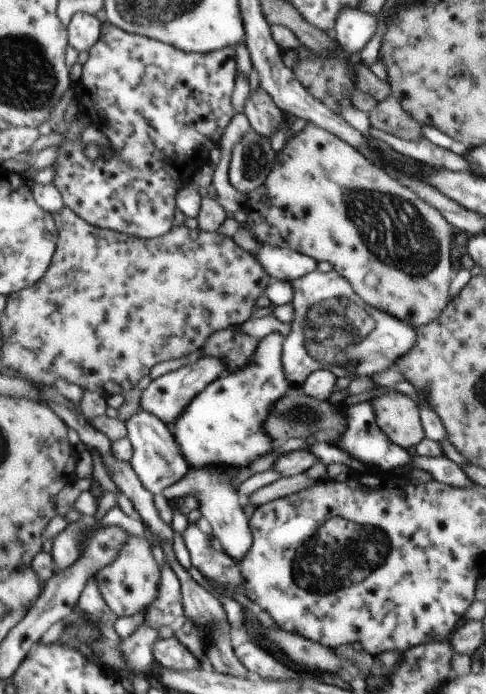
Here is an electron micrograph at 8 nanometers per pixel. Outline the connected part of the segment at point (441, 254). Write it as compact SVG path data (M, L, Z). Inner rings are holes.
M308 122L305 128L294 134L289 138L286 148L282 152L277 154L277 164L268 178L268 182L264 186L260 186L258 190L264 190L264 198L270 200L270 210L268 212L258 212L254 210L254 204L252 208L247 208L248 220L247 225L255 232L256 238L260 244L272 244L272 246L279 246L280 248L291 248L297 250L299 253L308 255L316 261L326 260L328 264L332 264L332 268L338 272L342 278L346 278L350 282L350 286L354 288L354 292L370 306L378 308L378 310L384 310L392 316L396 316L398 320L410 324L412 327L421 327L425 324L434 322L436 318L440 317L440 312L444 310L444 306L448 304L448 298L450 298L450 292L448 292L448 286L450 286L450 248L452 248L452 240L454 240L454 227L442 216L441 212L438 212L437 208L428 204L426 200L422 200L421 196L412 192L405 184L400 184L396 178L390 176L389 173L384 172L382 168L378 168L376 164L372 164L365 156L362 156L358 149L355 149L353 145L343 141L341 137L334 136L333 133L328 132L320 126Z

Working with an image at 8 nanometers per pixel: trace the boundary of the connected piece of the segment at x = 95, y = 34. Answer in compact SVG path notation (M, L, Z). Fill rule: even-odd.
M78 12L69 30L70 44L79 52L91 51L104 34L103 23L96 14L88 14L88 12Z

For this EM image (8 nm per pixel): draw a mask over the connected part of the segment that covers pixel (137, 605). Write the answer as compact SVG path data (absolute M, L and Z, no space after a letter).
M130 536L126 546L122 548L118 562L110 564L102 574L98 574L97 584L111 610L120 616L134 616L148 610L160 596L162 566L158 564L154 550L155 543L148 536Z

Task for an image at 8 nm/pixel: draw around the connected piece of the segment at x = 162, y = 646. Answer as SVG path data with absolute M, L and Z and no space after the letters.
M177 636L162 639L155 644L155 656L159 663L176 670L198 670L202 662Z

